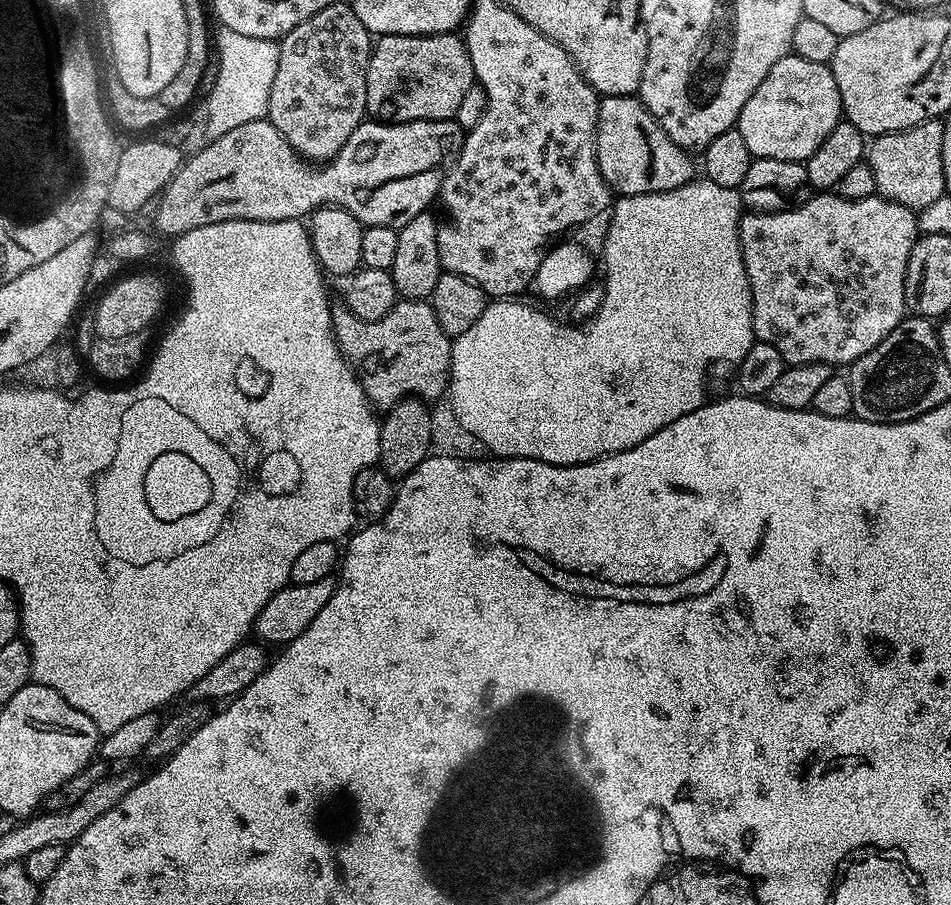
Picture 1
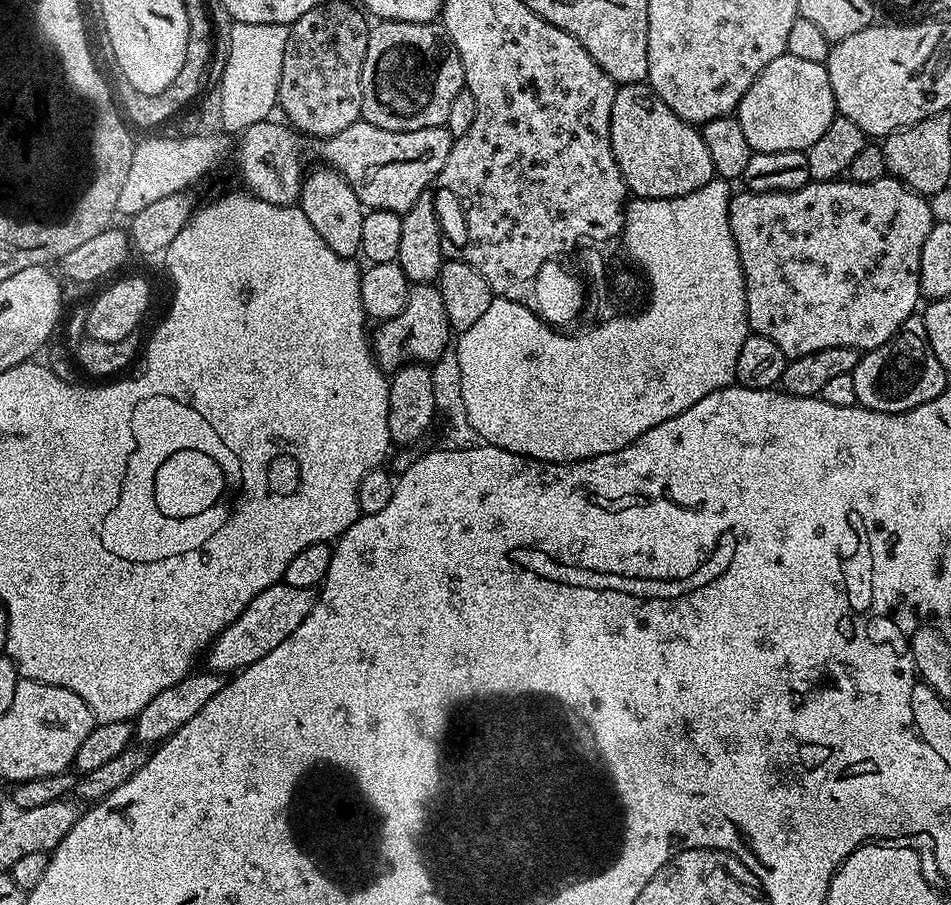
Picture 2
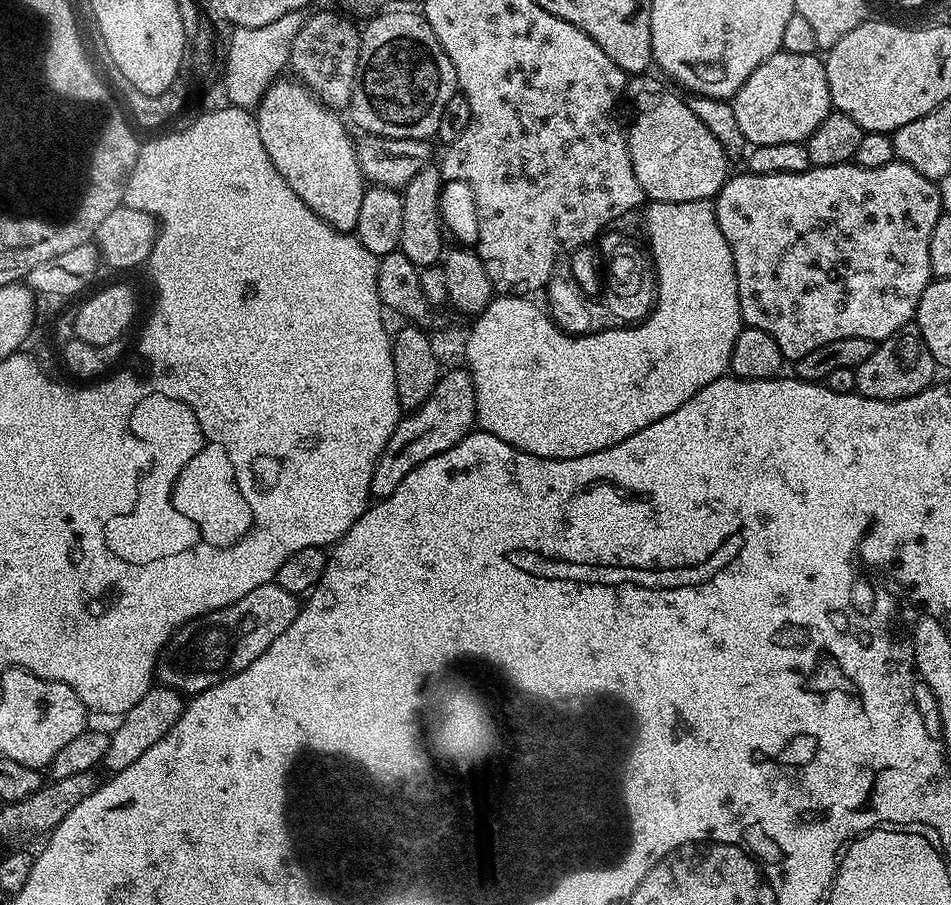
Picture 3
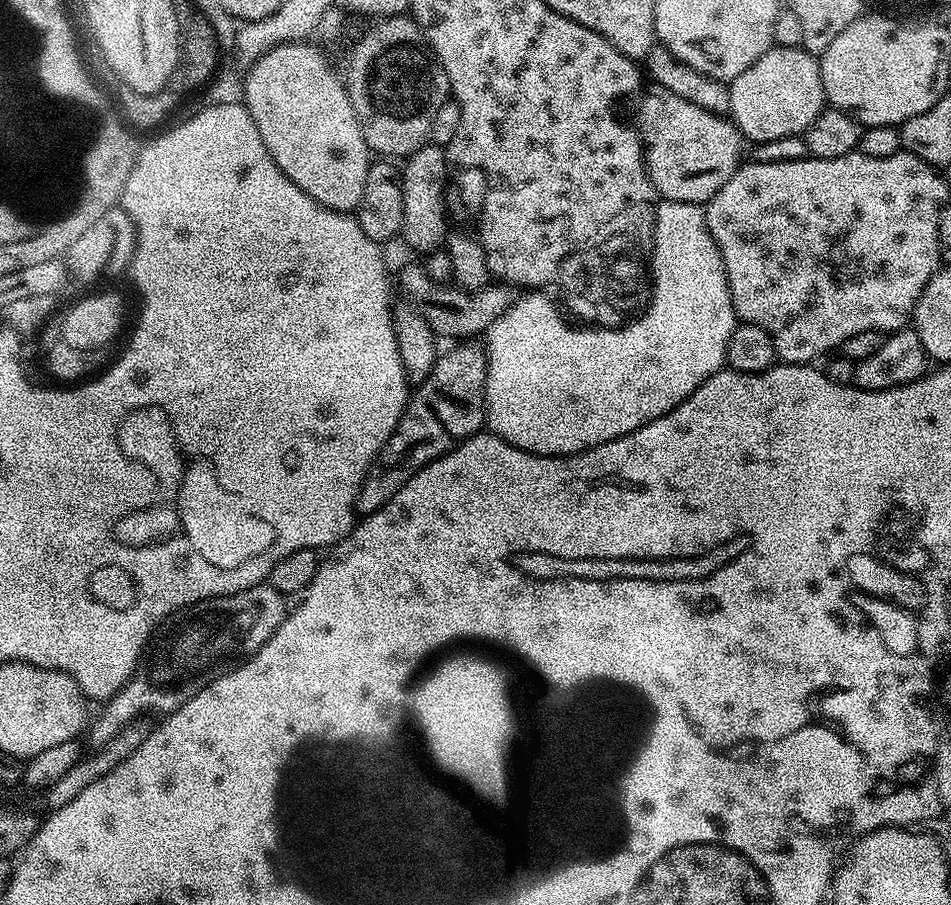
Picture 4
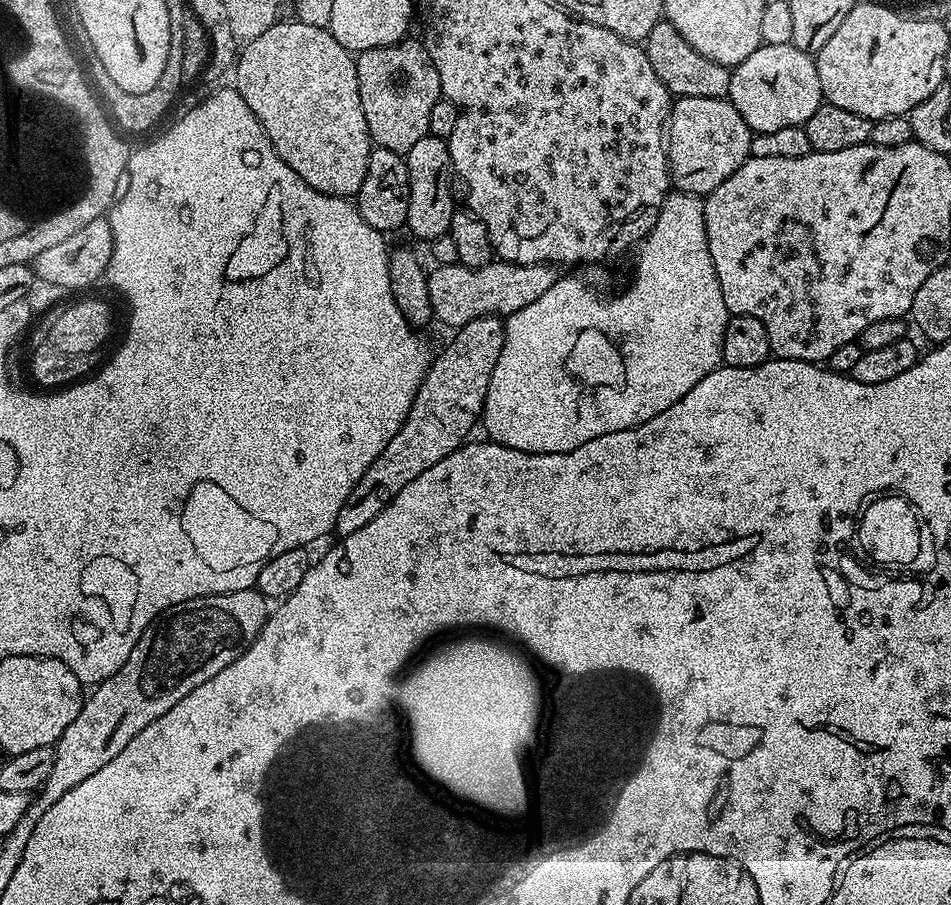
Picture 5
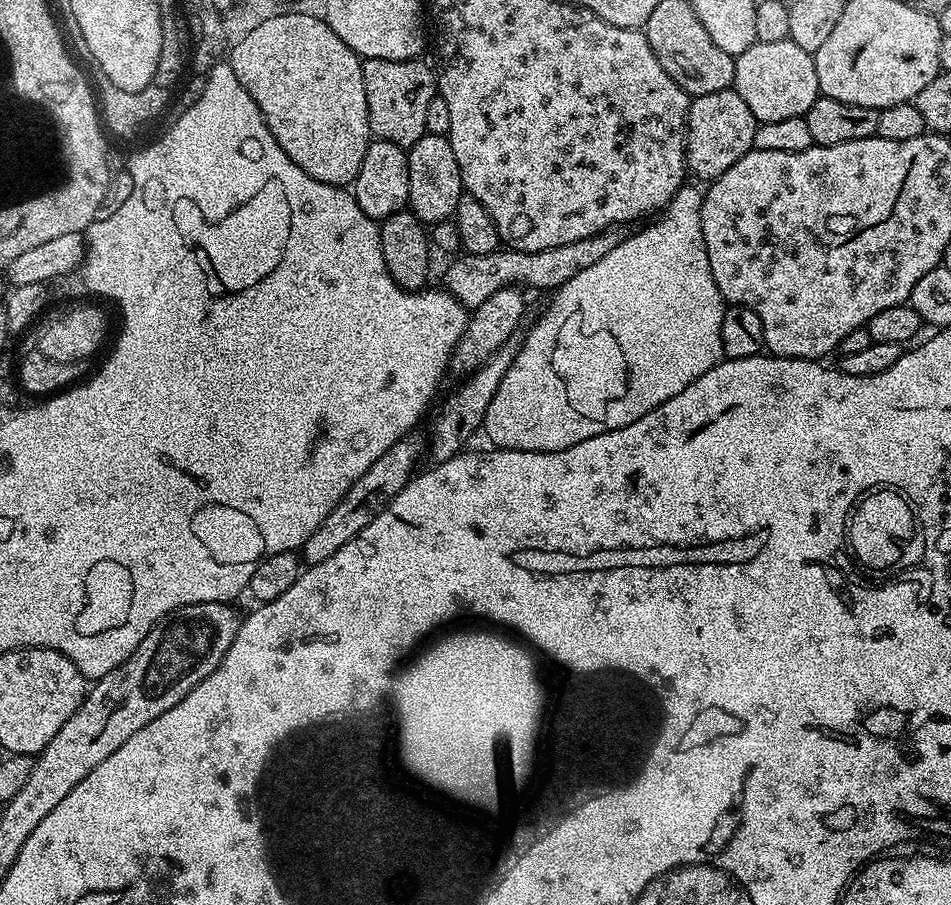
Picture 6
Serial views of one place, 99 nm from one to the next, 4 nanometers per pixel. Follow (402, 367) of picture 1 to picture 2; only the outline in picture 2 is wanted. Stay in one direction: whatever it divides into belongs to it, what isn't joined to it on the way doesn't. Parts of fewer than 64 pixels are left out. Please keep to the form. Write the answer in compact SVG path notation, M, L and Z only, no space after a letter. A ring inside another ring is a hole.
M435 283L412 284L408 290L408 301L404 309L394 318L383 321L380 328L371 333L372 355L376 363L385 370L402 368L406 364L431 365L444 352L448 344L448 319L446 306L442 306L442 294Z

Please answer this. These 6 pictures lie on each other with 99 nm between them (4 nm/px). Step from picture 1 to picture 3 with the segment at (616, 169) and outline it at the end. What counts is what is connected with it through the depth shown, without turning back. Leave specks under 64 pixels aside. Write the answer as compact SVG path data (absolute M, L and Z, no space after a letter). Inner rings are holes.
M636 74L626 84L627 99L632 99L637 108L632 125L626 128L634 178L638 178L641 193L652 202L681 204L712 200L728 181L729 153L725 152L722 142L706 130L702 118L690 110L687 99L660 80L655 80L652 74Z

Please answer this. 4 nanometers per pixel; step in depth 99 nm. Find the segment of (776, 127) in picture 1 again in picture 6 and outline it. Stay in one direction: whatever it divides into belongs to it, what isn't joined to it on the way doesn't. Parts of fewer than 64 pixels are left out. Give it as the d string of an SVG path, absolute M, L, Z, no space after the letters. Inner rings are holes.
M792 40L751 44L741 56L735 57L735 62L736 92L742 102L750 106L750 114L754 114L754 118L761 124L804 117L820 95L813 53L802 50L802 46Z

